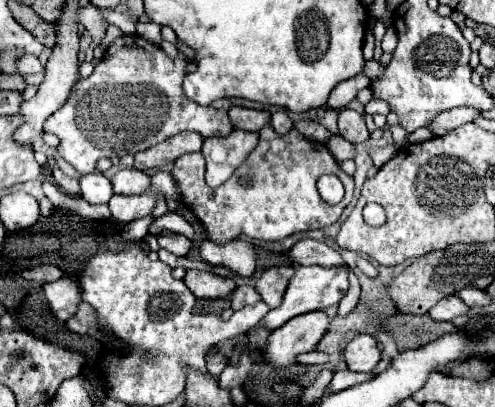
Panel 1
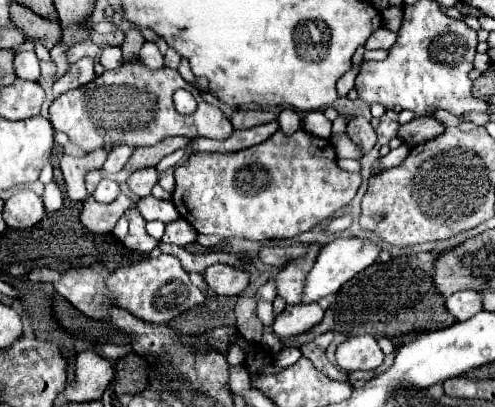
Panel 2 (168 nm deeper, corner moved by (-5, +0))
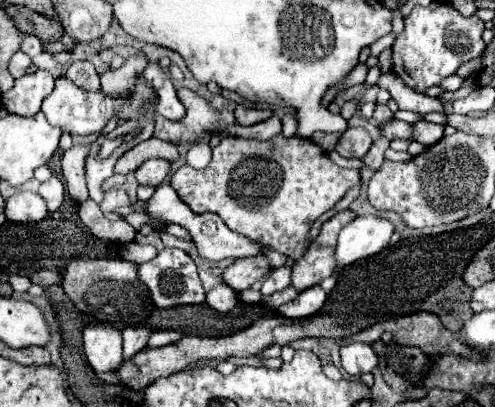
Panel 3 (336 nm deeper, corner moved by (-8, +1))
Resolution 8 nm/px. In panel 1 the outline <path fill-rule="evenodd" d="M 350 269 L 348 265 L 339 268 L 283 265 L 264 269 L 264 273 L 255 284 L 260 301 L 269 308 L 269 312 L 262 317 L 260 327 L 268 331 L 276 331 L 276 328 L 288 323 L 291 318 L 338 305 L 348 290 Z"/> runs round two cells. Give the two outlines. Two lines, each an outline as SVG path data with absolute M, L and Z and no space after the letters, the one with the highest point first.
M283 265L264 269L264 273L258 278L255 284L256 293L269 309L274 309L282 303L289 281L294 276L295 267Z
M297 265L294 276L289 281L283 296L282 303L274 309L269 309L269 312L262 317L260 327L268 331L276 331L276 328L288 323L291 318L301 316L306 312L323 311L330 306L338 305L348 290L350 269L348 265L339 268Z

